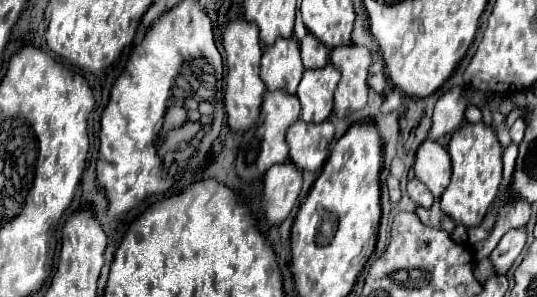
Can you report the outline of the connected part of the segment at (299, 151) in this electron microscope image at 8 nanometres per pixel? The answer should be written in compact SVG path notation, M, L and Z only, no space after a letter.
M297 120L287 130L291 162L299 170L319 172L329 156L329 144L333 140L333 134L335 134L335 126L329 120L325 120L323 124L309 124Z

